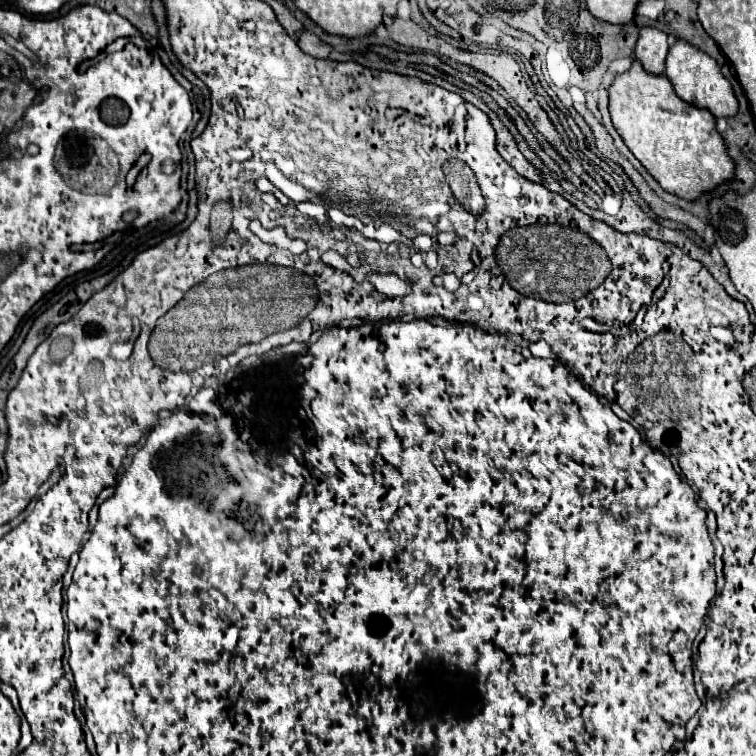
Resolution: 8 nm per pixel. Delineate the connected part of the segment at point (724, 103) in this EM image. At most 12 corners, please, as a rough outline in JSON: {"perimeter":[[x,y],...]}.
{"perimeter":[[686,40],[668,50],[676,94],[716,118],[738,112],[716,60]]}

